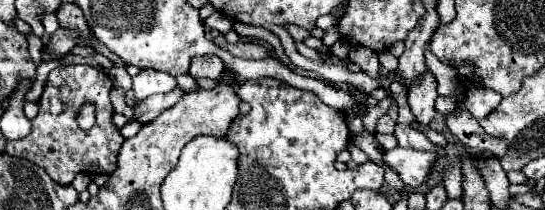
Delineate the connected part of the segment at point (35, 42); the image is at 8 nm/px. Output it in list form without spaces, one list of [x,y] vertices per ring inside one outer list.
[[[33,33],[28,34],[26,36],[28,41],[28,50],[30,53],[30,57],[32,58],[35,65],[39,66],[42,63],[41,50],[43,47],[43,42],[41,38],[37,37]]]

